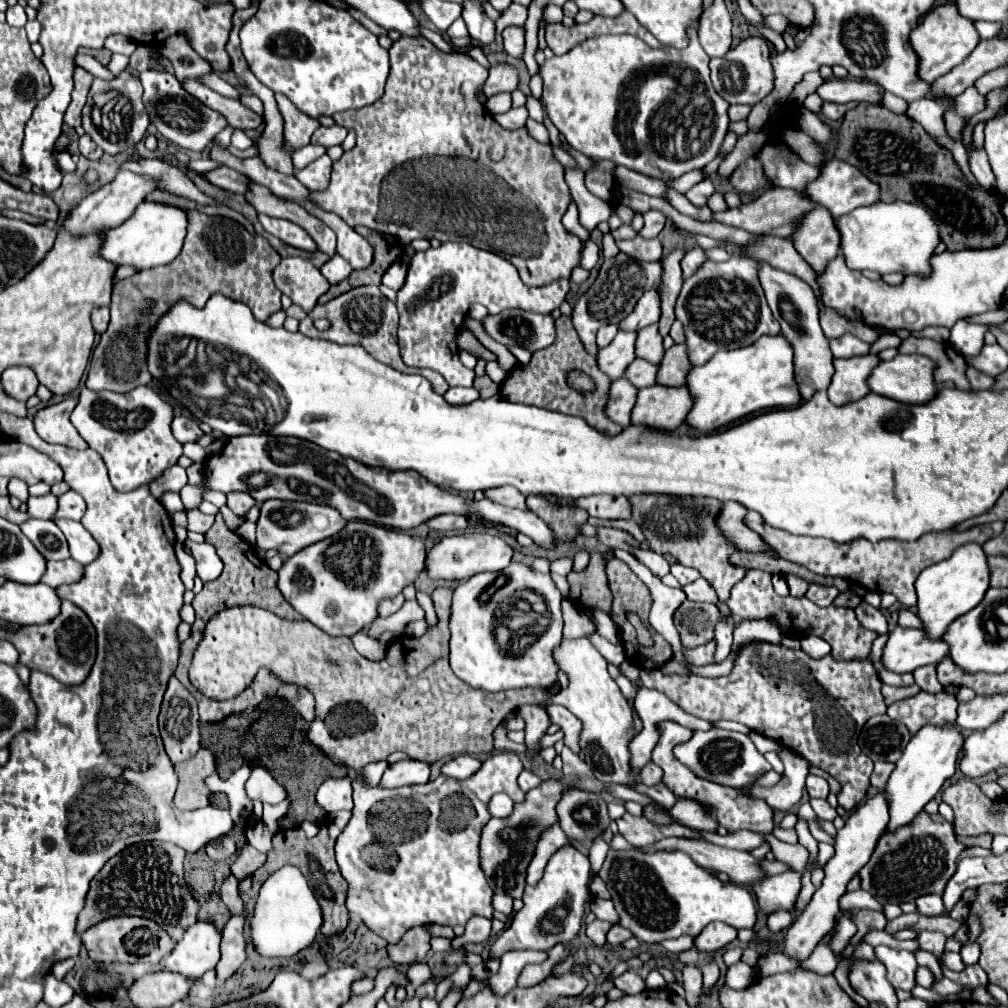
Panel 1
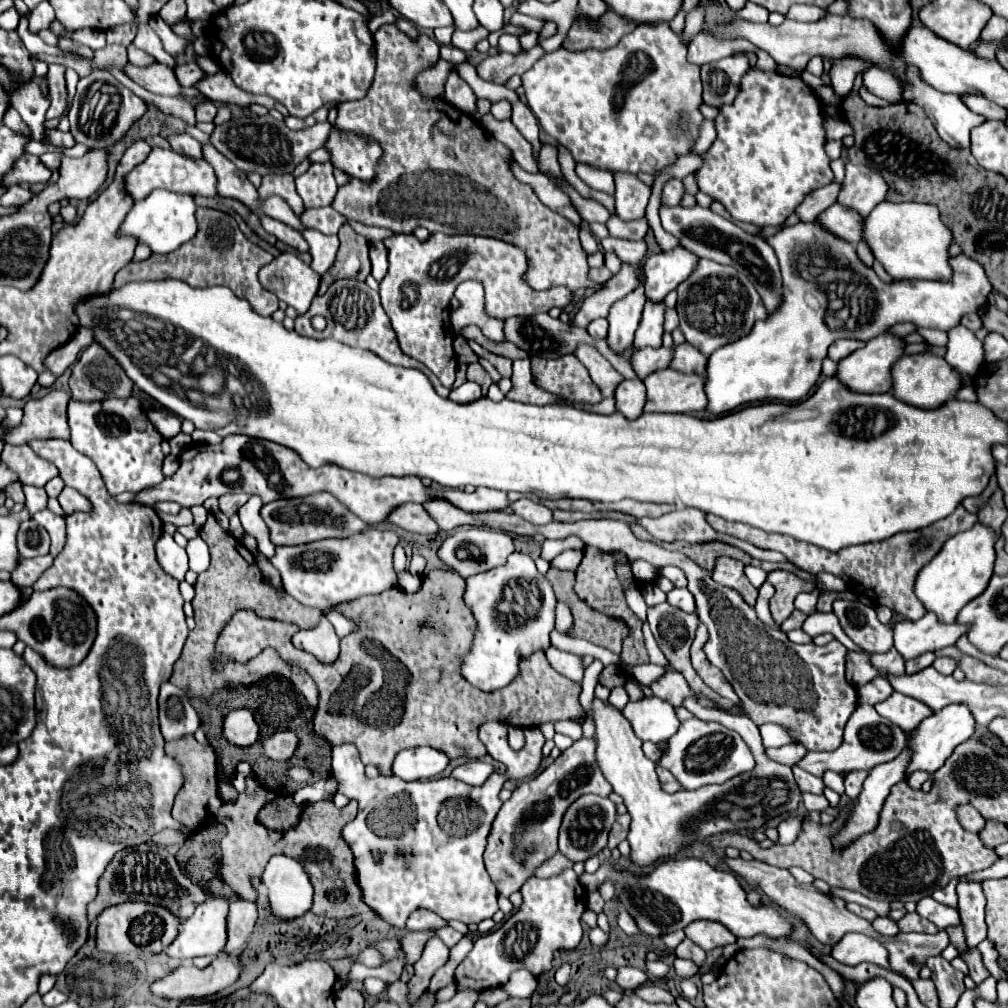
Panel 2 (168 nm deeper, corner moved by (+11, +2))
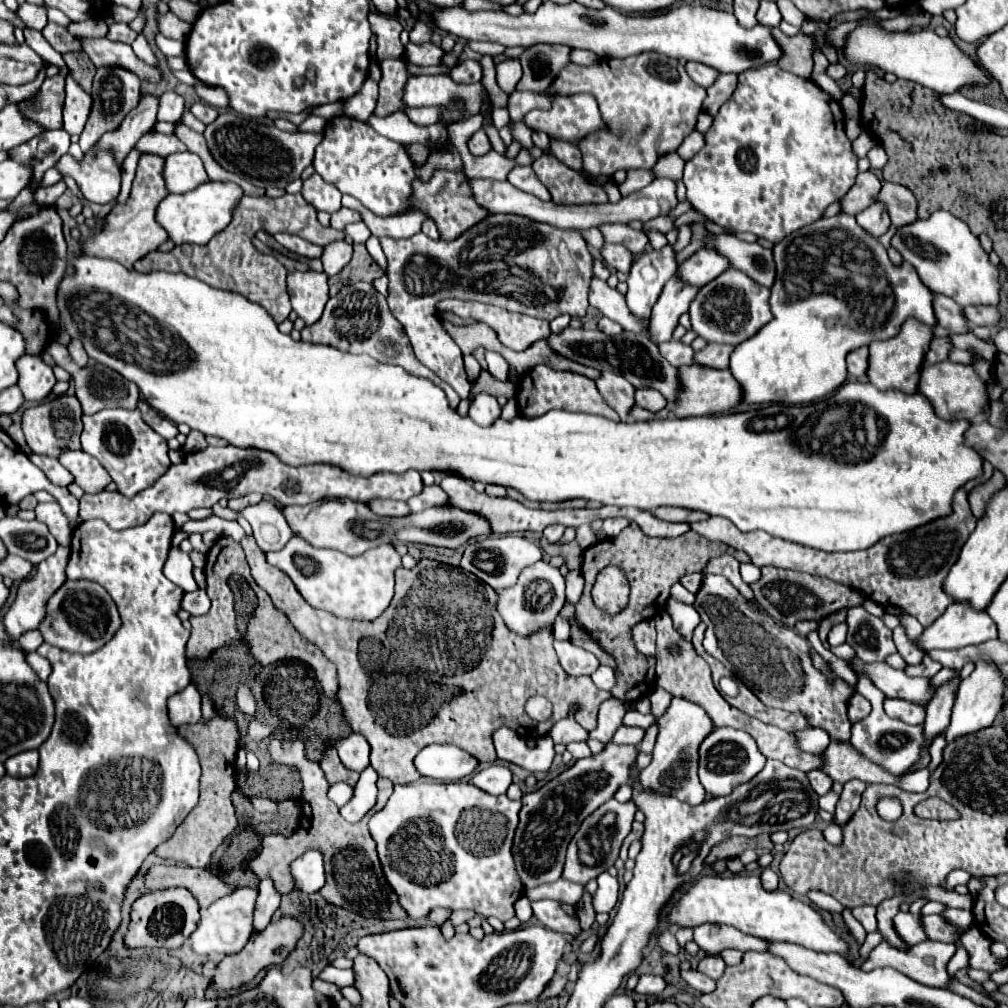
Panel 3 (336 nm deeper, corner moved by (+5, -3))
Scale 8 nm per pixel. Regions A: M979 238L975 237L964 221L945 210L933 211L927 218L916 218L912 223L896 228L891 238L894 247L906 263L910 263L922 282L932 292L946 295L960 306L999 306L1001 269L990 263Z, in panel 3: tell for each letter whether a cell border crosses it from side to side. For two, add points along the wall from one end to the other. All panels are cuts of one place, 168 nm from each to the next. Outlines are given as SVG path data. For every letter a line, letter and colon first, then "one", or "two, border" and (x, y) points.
A: one

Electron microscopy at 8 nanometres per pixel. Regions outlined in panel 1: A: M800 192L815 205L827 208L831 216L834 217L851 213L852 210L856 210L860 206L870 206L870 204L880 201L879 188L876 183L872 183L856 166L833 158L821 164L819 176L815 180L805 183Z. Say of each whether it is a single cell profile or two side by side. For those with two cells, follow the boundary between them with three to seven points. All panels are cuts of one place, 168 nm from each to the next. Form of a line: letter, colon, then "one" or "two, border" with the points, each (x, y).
A: one

